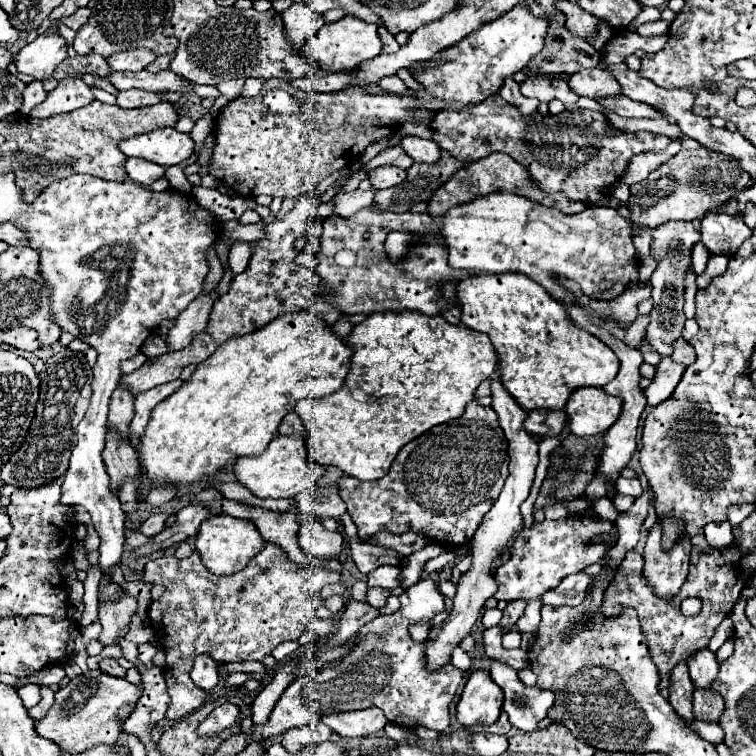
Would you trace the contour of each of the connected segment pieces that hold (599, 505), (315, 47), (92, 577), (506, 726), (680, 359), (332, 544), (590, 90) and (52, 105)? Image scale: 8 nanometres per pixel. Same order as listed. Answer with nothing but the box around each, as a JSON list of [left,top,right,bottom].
[[594,497,620,522],[302,16,382,72],[78,568,102,628],[484,712,512,734],[672,338,694,366],[300,518,344,558],[570,68,622,98],[30,78,94,118]]

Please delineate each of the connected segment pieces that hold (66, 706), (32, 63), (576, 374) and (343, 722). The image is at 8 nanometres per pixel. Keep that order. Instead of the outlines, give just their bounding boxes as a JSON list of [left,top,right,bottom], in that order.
[[36,670,142,752],[16,30,66,80],[456,272,618,410],[322,708,388,738]]

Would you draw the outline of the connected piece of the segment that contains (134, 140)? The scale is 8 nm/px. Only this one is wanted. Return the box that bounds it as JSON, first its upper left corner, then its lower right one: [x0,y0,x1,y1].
[118,128,194,166]

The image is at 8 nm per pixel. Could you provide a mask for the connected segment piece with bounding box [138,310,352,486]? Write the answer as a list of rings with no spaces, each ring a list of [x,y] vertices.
[[[308,310],[278,316],[260,332],[236,336],[222,344],[210,358],[198,364],[196,372],[172,396],[154,406],[150,422],[140,438],[140,466],[148,480],[170,486],[208,482],[230,460],[258,456],[276,436],[280,420],[294,410],[296,398],[324,398],[342,388],[350,370],[350,350],[336,338],[330,326]]]

